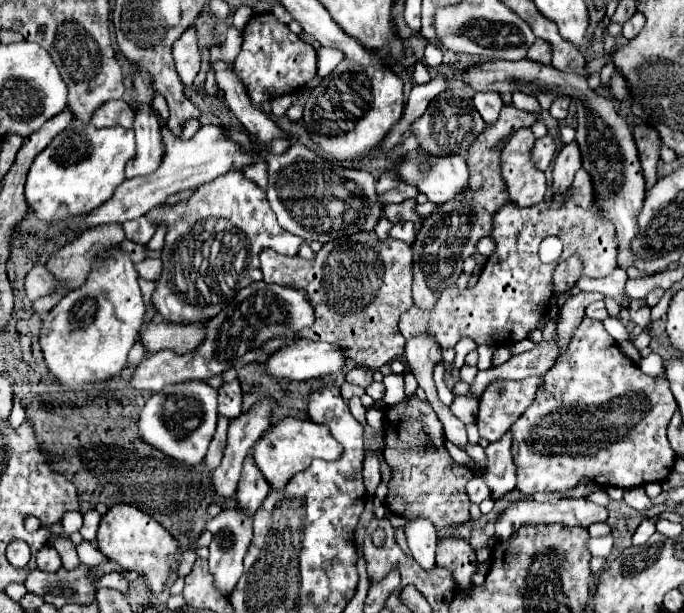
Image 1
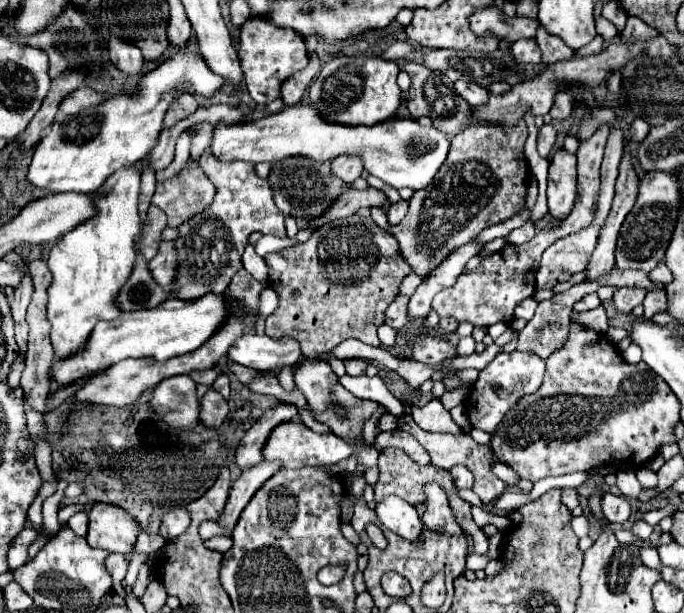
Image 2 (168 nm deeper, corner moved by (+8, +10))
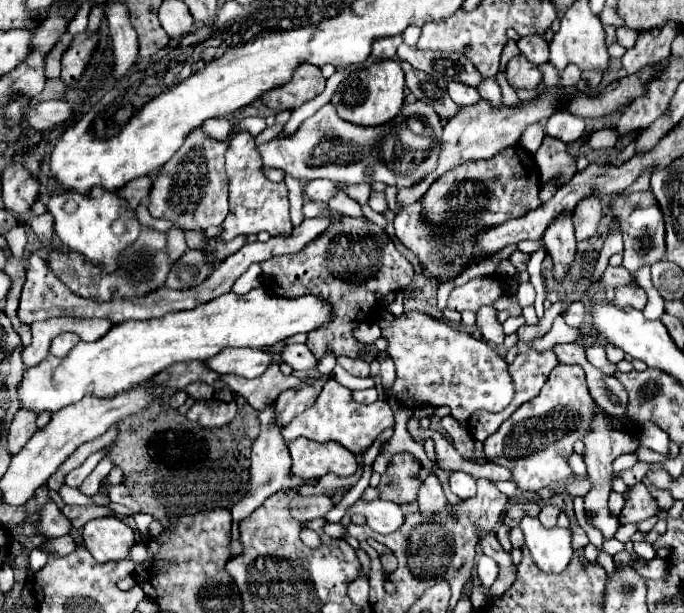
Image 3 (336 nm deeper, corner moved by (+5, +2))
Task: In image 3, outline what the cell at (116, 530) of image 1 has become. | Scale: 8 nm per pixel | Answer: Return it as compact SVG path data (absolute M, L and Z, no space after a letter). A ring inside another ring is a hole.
M103 516L87 522L83 526L85 548L99 562L115 562L127 558L129 548L133 546L133 530L121 522L117 516Z

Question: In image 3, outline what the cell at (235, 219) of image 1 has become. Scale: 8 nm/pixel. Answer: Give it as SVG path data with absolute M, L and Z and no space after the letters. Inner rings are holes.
M237 130L227 150L227 176L229 176L229 216L223 224L225 240L233 240L239 234L259 234L267 230L271 236L289 234L293 224L289 220L289 200L285 182L273 184L263 174L261 156L257 156L255 138L247 130Z

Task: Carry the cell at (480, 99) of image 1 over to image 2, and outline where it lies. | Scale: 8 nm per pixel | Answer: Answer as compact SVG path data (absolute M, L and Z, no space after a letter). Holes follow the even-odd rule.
M456 80L454 82L456 92L470 104L470 106L482 106L486 104L488 96L488 88L476 84L476 82L466 82L466 80Z

